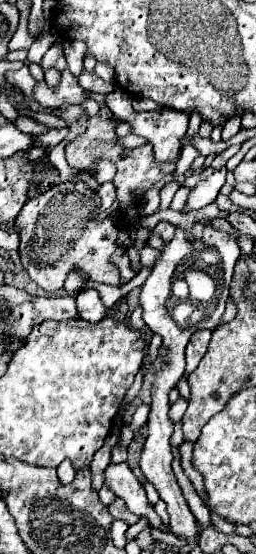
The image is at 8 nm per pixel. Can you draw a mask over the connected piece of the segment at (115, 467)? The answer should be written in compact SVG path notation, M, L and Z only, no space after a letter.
M125 462L119 464L109 464L103 472L105 476L105 486L119 498L125 500L127 508L133 510L137 516L147 516L151 520L153 528L167 531L161 518L157 516L157 512L153 510L153 506L149 504L143 484L137 480L137 476L131 472L131 468Z

